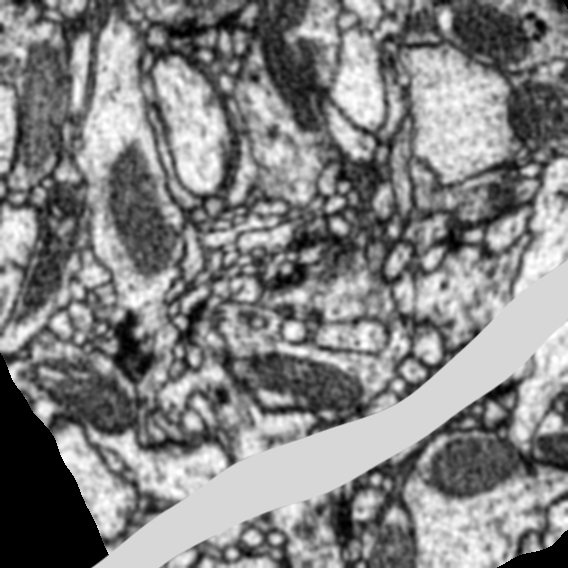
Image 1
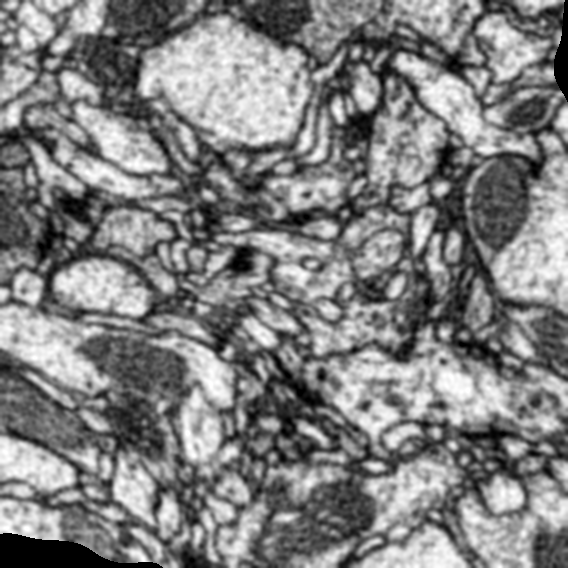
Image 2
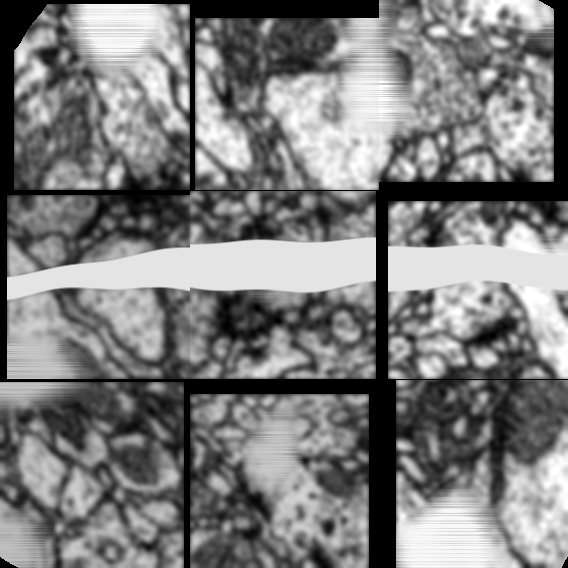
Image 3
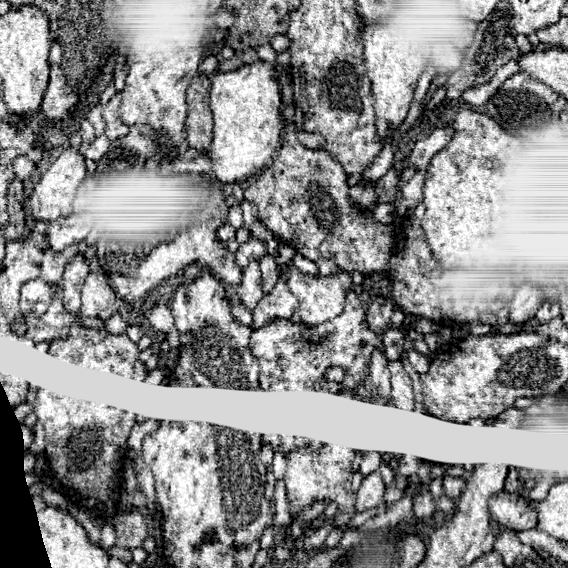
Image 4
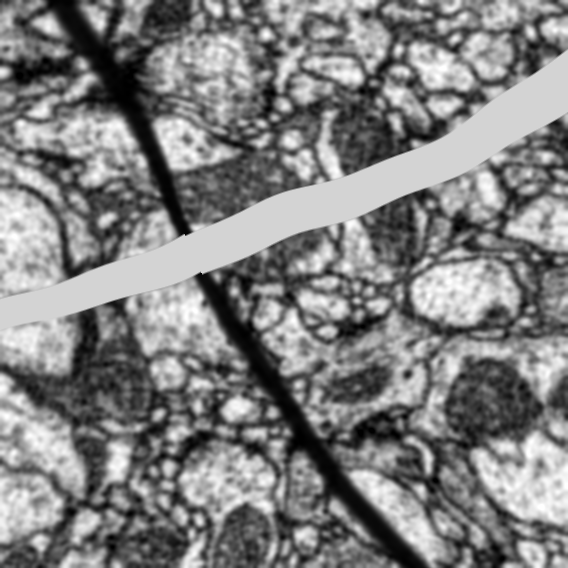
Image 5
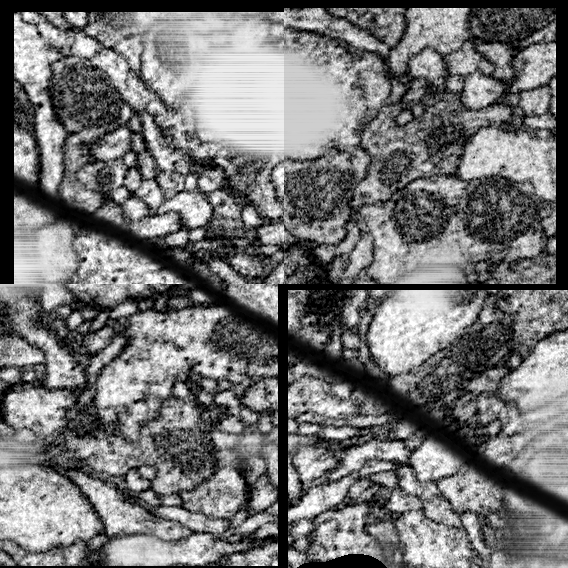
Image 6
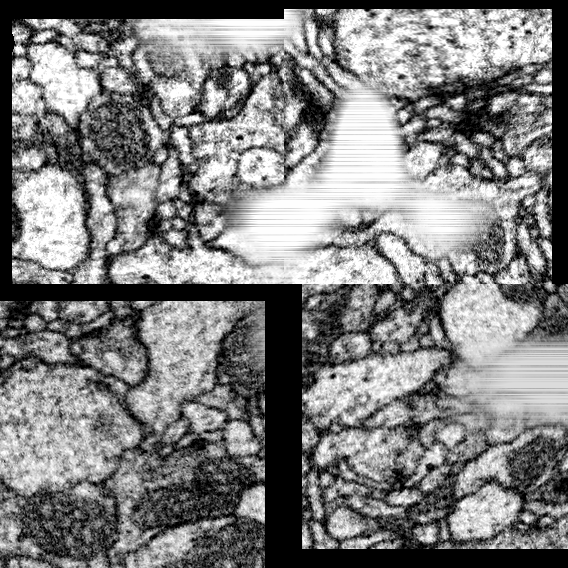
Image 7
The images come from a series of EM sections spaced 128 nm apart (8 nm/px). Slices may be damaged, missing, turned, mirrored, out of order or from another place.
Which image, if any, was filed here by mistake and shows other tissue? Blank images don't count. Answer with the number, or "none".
none

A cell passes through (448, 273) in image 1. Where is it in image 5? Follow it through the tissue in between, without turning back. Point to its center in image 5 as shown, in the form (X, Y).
(234, 478)

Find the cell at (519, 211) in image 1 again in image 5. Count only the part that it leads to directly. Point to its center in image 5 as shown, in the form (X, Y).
(306, 539)

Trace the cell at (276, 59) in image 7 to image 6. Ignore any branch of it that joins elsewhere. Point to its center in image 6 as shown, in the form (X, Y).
(313, 19)

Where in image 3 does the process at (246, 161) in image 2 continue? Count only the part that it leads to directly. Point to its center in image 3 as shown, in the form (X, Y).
(308, 201)

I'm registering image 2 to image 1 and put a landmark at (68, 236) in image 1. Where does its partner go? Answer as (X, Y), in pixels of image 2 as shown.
(161, 447)

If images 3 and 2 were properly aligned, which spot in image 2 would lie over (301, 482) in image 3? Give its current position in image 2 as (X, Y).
(358, 373)

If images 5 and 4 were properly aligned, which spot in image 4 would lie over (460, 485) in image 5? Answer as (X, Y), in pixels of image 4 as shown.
(410, 115)

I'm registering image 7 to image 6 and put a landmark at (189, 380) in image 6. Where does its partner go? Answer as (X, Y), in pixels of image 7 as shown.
(486, 159)

